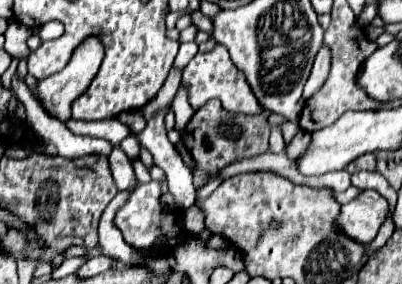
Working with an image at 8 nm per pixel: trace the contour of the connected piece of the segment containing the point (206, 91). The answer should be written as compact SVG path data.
M216 44L208 52L198 52L184 68L182 86L188 90L188 102L194 110L202 108L210 98L218 98L218 100L222 100L222 106L228 112L242 112L242 114L260 112L260 106L256 106L256 98L252 98L252 90L250 90L244 74L240 74L240 70L236 70L236 66L232 66L232 60L228 58L228 52L224 46Z

